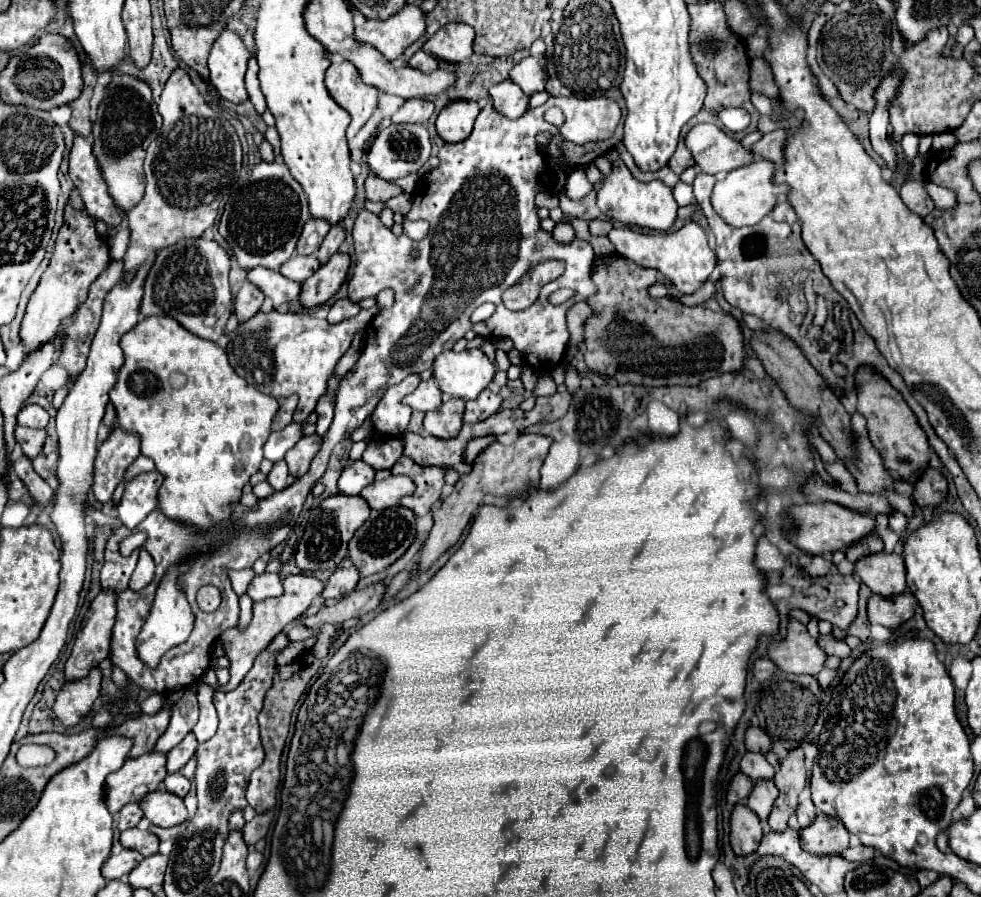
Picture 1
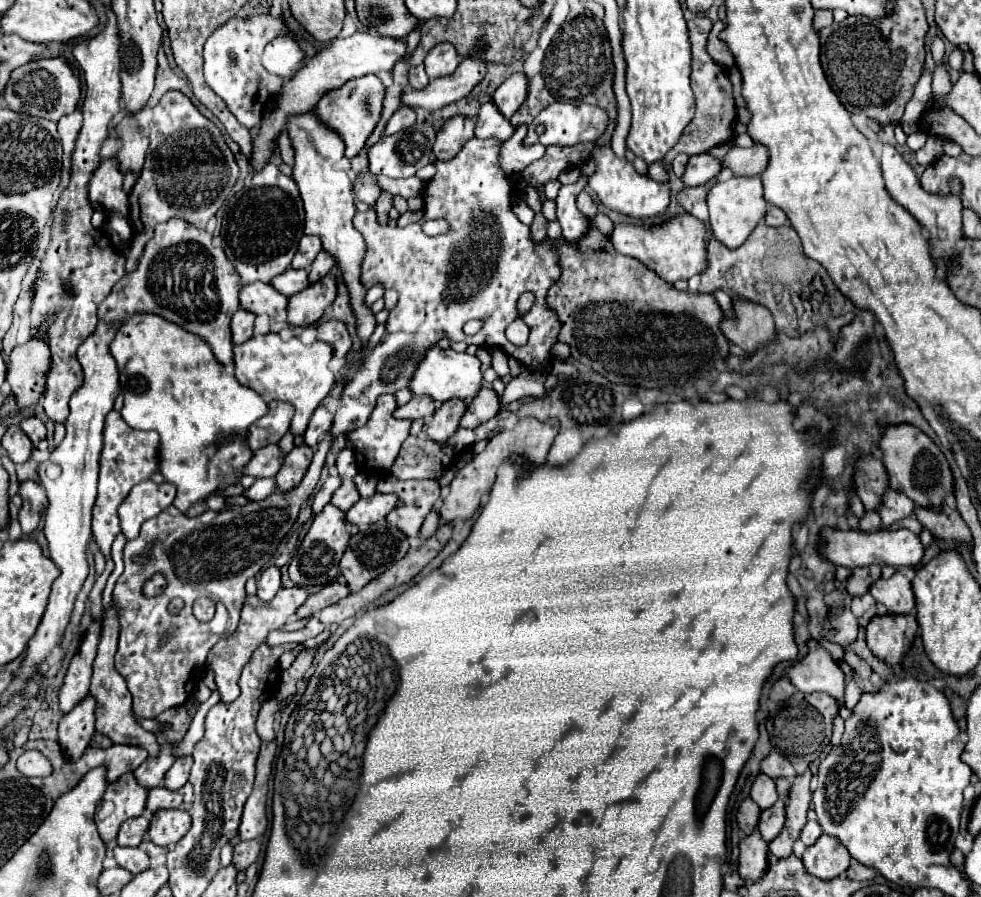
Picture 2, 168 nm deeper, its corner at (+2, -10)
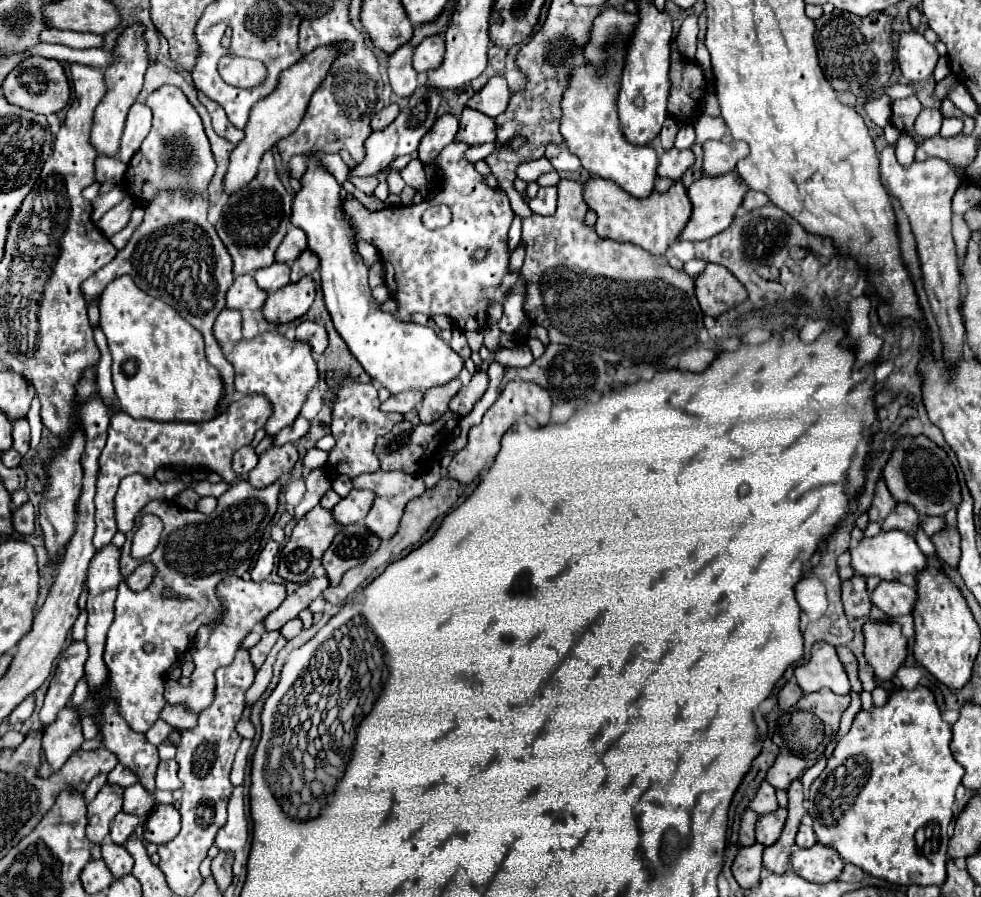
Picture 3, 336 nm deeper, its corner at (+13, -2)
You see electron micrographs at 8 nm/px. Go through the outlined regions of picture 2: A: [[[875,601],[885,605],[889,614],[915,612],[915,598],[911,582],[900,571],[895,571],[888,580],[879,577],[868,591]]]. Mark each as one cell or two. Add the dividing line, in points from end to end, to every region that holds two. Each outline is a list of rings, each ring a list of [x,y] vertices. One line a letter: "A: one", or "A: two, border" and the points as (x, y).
A: one

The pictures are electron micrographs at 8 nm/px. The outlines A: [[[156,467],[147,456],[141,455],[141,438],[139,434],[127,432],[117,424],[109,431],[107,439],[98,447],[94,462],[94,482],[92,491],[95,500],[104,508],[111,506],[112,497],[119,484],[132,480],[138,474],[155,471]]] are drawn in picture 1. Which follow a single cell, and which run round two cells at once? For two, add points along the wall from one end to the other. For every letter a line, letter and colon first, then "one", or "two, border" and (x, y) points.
A: two, border (140, 455), (124, 471), (125, 481)

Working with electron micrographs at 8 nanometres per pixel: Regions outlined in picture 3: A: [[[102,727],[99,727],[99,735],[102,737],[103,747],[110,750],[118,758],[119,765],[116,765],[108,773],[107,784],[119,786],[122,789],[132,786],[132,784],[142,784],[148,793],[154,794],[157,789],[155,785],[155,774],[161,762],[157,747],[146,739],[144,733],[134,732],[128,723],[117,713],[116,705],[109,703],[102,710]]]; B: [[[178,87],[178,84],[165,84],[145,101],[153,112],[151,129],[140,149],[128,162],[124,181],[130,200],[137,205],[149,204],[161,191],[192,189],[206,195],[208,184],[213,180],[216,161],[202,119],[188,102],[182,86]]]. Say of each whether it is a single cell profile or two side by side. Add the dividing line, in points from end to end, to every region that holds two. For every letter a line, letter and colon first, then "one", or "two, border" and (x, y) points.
A: two, border (119, 765), (124, 765), (130, 769), (137, 776), (138, 782)
B: one

